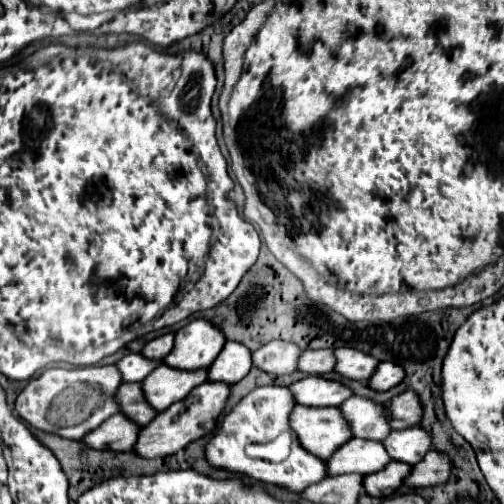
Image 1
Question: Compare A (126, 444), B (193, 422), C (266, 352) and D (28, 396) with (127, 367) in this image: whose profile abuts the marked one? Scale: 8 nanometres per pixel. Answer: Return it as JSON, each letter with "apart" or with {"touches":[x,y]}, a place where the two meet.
{"A":"apart","B":"apart","C":"apart","D":{"touches":[119,372]}}

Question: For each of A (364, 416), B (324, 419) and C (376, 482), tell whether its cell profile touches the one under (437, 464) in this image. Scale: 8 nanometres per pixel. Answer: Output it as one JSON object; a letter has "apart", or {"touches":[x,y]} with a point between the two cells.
{"A":"apart","B":"apart","C":{"touches":[406,475]}}

